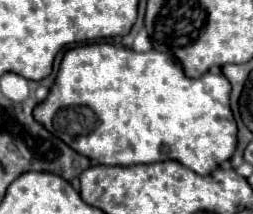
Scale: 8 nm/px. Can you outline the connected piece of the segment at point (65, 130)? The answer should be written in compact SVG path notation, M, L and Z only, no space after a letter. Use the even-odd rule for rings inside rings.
M93 43L93 45L73 47L63 55L55 83L53 83L47 99L35 107L33 115L35 115L35 119L39 119L39 123L43 123L43 127L47 127L47 131L51 131L59 139L63 139L63 143L67 143L71 149L79 151L81 155L85 155L85 157L101 163L101 165L137 165L137 163L157 163L157 161L171 159L171 161L179 161L181 165L193 169L199 175L209 175L217 165L221 165L223 161L227 161L233 155L235 143L237 143L237 123L235 123L231 107L229 107L229 91L231 91L231 85L221 73L205 73L199 79L185 77L179 61L169 53L161 53L161 51L155 51L155 49L145 51L145 53L137 53L133 49L117 47L117 45L111 45L111 43ZM143 105L147 107L145 131L143 131Z

